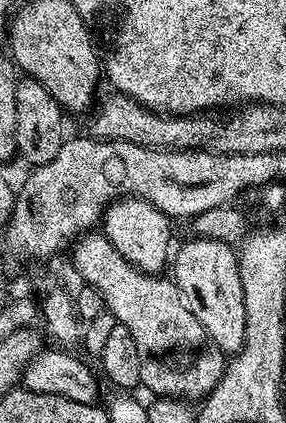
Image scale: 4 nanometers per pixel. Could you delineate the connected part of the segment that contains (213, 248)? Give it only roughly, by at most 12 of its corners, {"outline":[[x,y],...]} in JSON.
{"outline":[[193,237],[171,280],[226,355],[245,342],[238,250]]}

